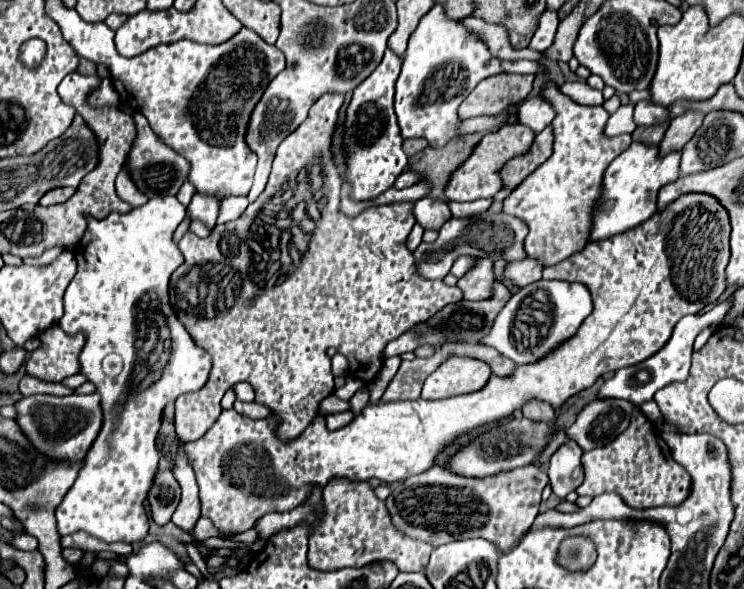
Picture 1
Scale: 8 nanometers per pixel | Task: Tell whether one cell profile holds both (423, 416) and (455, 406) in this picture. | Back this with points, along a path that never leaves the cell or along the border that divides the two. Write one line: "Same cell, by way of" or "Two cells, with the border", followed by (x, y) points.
Same cell, by way of (437, 411)

